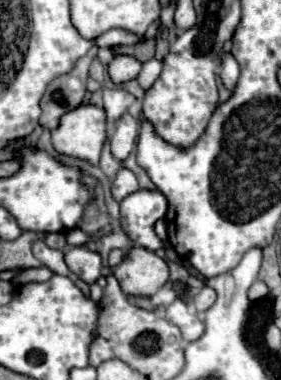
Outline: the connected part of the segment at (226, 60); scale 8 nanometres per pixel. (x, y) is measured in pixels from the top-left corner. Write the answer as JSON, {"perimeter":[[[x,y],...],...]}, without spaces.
{"perimeter":[[[225,54],[223,56],[223,70],[221,70],[221,82],[225,84],[227,90],[233,90],[237,86],[237,80],[239,80],[239,64],[237,60],[231,56],[231,54]]]}

